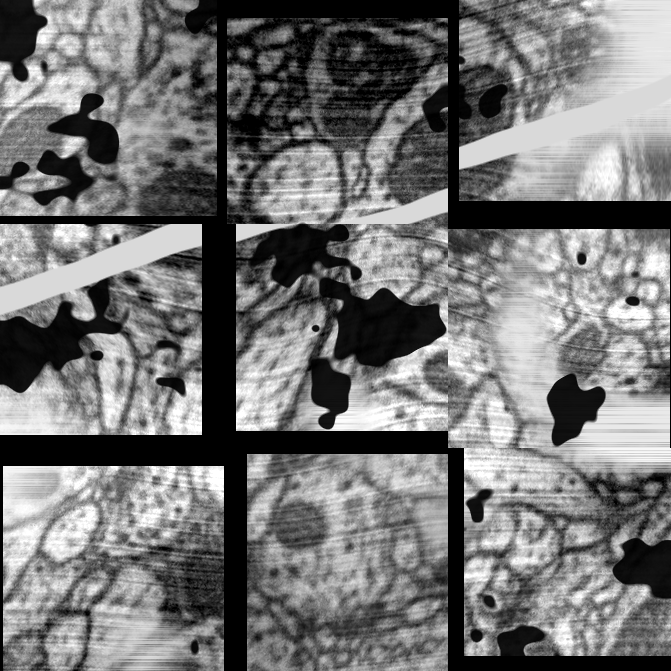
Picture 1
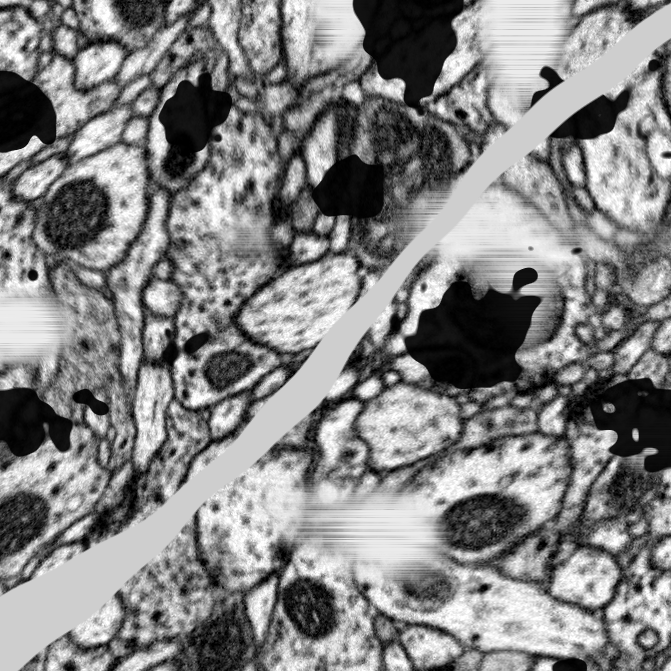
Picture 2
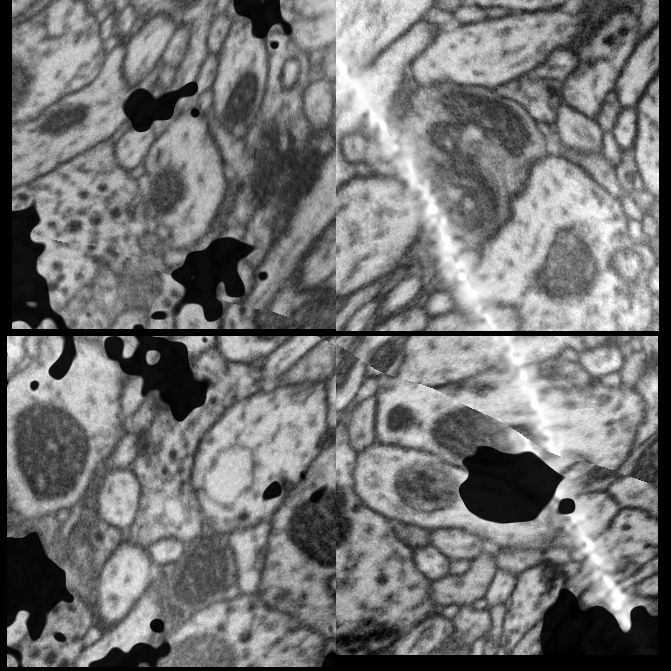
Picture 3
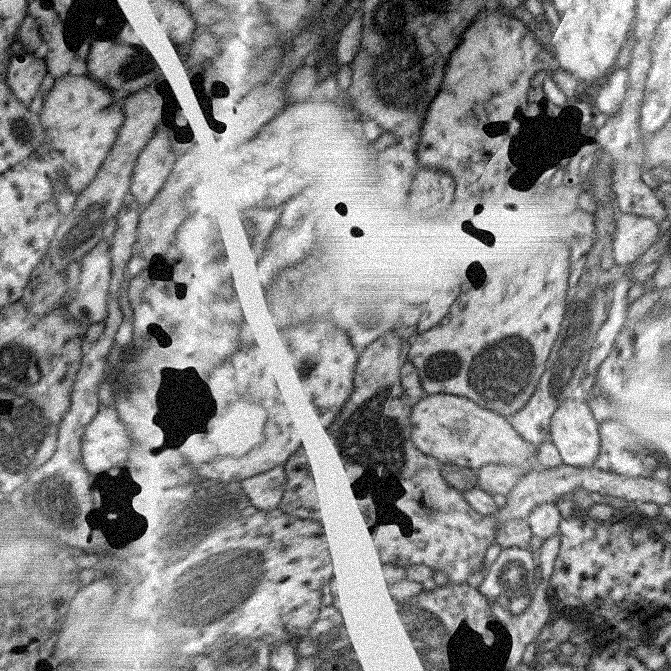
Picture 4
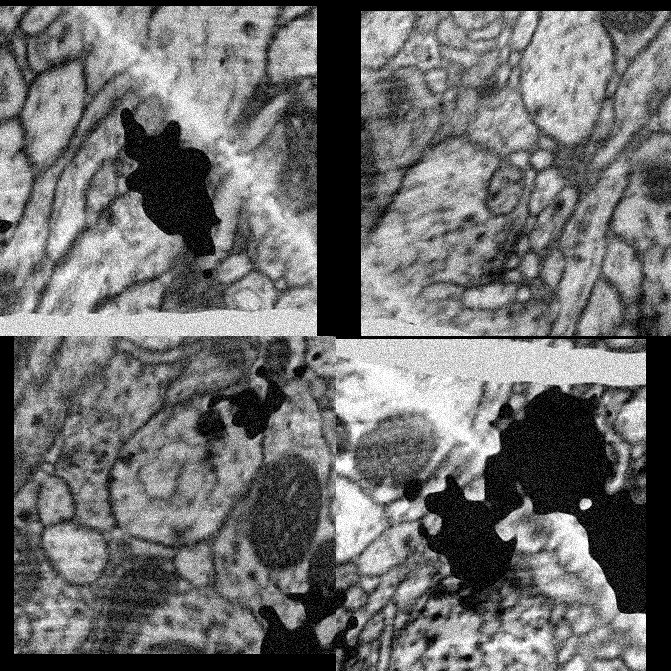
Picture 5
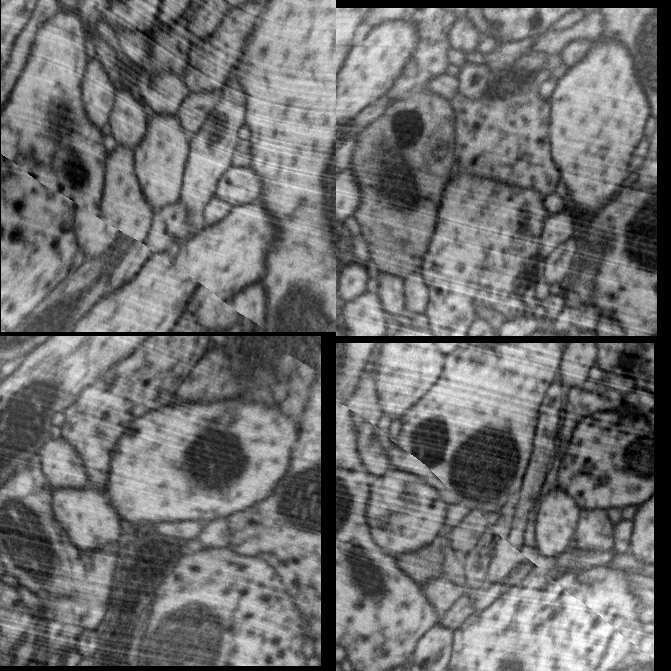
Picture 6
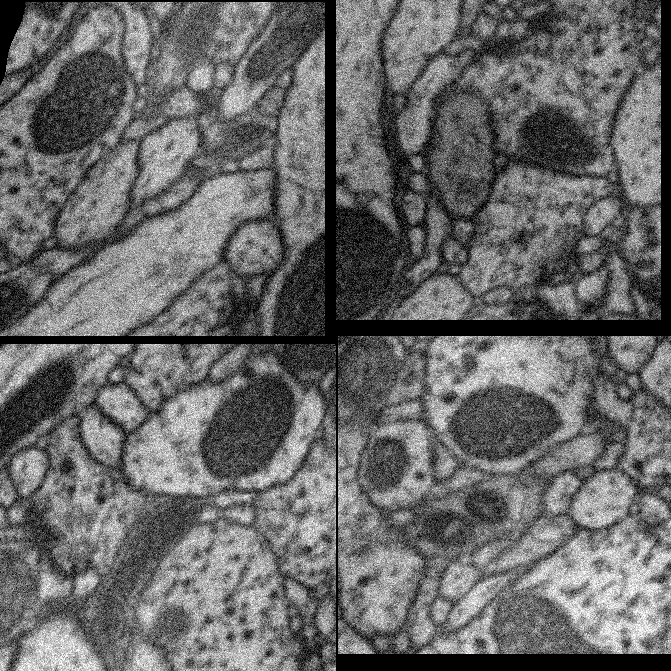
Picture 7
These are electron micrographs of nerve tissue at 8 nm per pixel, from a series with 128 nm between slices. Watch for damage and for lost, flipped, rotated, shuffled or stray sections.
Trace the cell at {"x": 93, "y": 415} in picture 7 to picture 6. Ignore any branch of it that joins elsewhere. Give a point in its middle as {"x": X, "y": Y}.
{"x": 88, "y": 519}

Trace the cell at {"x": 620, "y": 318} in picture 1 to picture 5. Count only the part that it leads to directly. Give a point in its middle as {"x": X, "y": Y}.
{"x": 603, "y": 311}

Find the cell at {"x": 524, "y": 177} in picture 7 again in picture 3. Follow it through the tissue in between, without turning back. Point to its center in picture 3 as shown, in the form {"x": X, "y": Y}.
{"x": 563, "y": 192}

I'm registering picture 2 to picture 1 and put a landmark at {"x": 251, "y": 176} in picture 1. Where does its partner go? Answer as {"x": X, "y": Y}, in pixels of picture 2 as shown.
{"x": 273, "y": 284}

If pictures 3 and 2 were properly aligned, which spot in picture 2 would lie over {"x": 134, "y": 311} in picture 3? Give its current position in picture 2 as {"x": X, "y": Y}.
{"x": 106, "y": 373}

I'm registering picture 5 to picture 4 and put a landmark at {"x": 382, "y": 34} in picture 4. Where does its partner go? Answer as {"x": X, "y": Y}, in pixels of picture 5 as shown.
{"x": 289, "y": 131}

